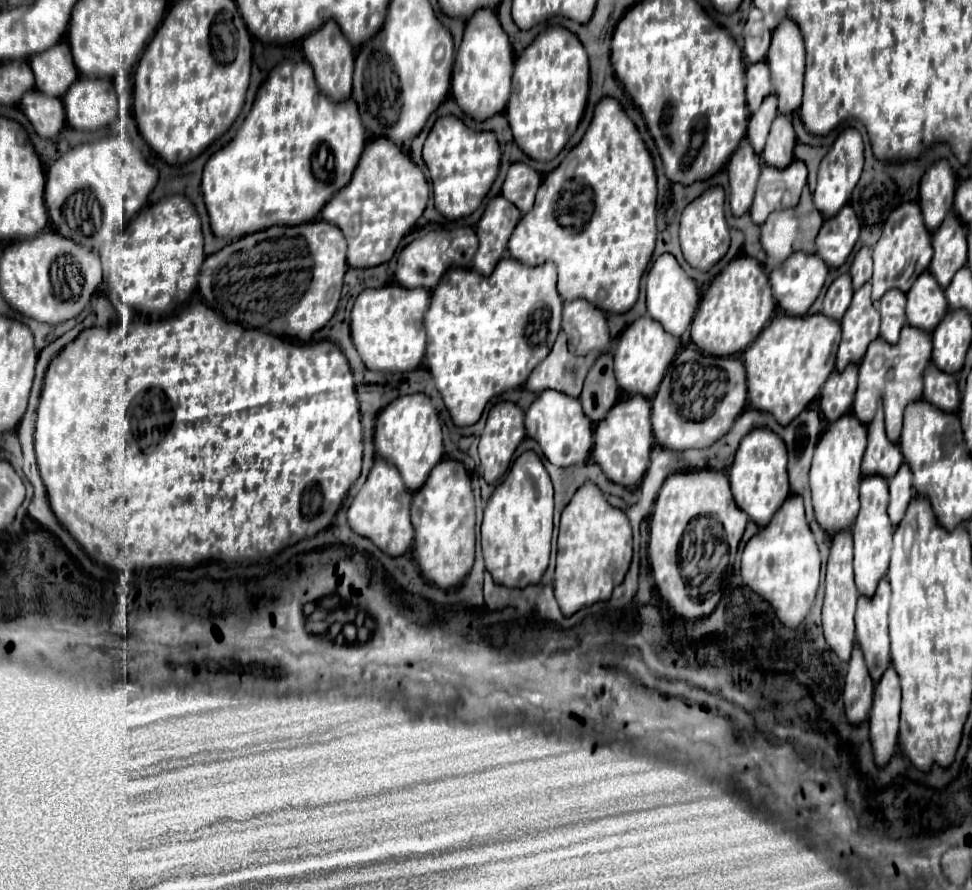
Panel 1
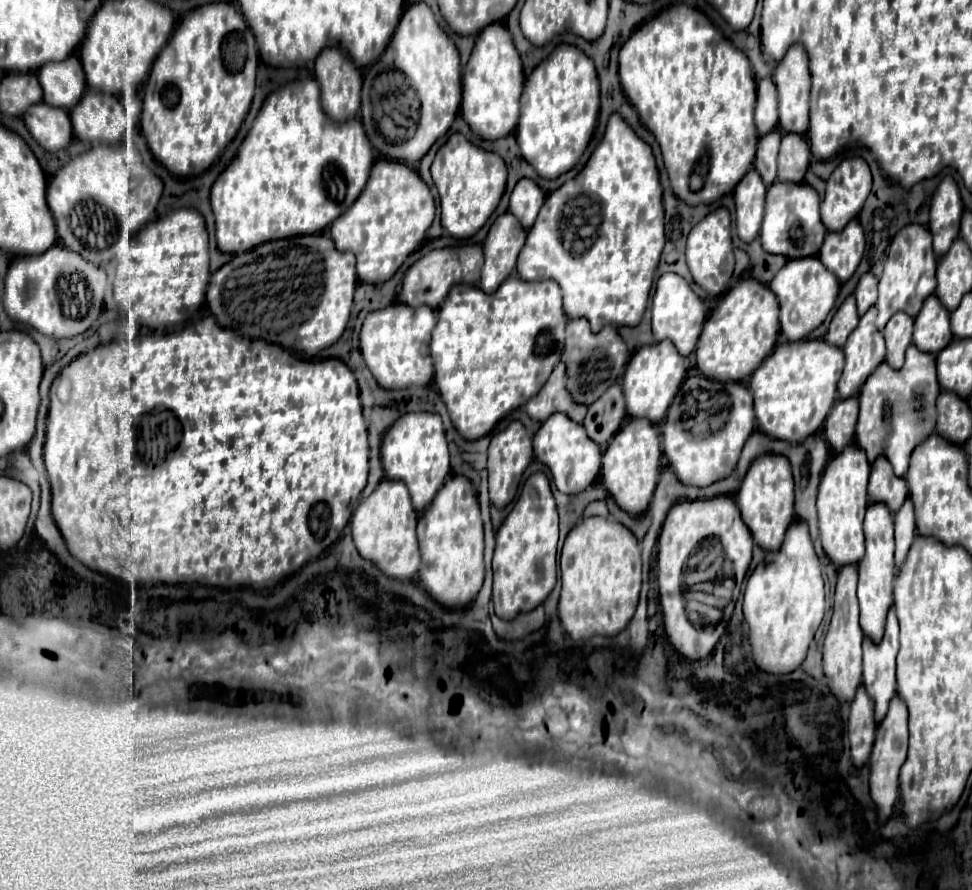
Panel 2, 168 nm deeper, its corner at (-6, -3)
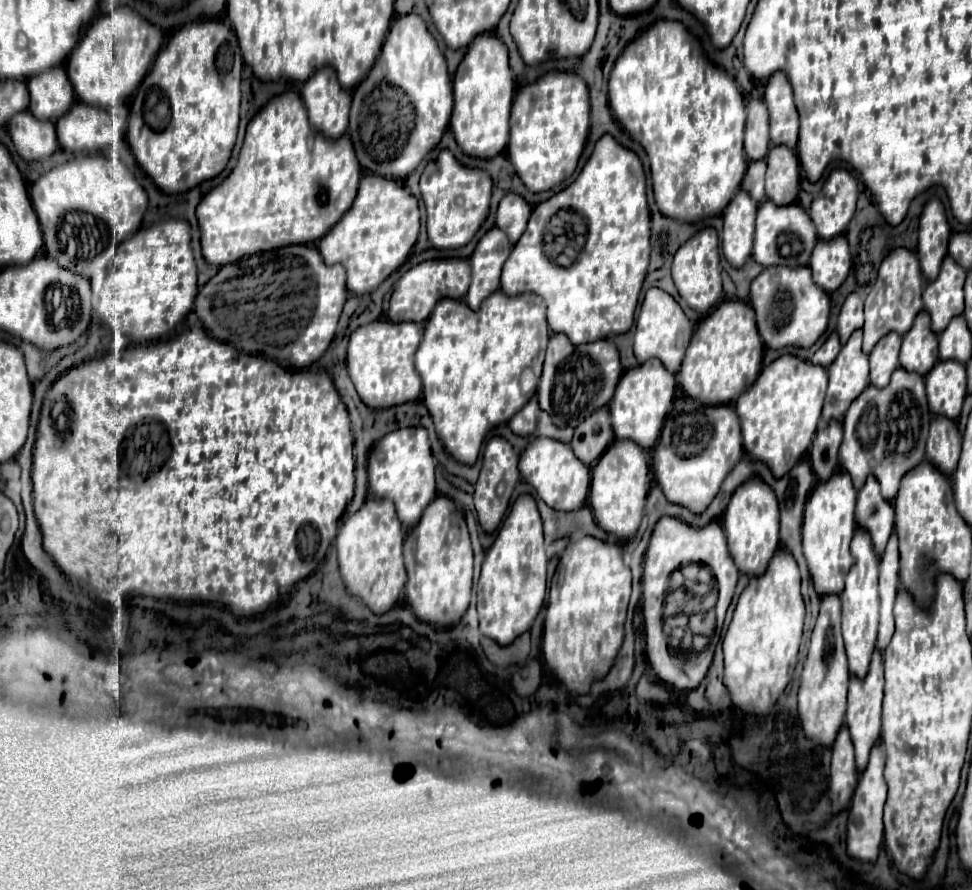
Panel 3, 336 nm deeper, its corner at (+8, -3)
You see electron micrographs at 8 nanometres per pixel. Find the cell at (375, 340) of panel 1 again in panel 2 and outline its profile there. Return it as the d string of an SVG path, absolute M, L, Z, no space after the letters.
M394 302L366 316L360 330L360 350L366 366L382 388L424 386L432 380L434 368L430 358L430 332L436 326L436 310L430 306L408 306Z

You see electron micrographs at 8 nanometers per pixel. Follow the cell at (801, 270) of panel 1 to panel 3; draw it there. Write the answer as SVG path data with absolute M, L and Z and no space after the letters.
M806 266L764 268L750 286L750 306L756 312L756 326L764 344L774 350L786 346L810 348L828 328L830 298L822 288L814 286L812 274Z

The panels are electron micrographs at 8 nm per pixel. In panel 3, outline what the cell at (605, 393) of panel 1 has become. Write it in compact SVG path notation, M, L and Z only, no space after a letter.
M600 408L576 426L570 446L578 460L582 460L586 466L592 466L606 452L612 440L614 432L610 424L610 414L606 408Z

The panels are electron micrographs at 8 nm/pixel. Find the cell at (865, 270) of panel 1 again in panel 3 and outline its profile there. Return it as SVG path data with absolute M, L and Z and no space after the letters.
M850 294L840 310L838 316L838 326L836 332L840 336L840 342L846 344L846 338L850 338L850 334L858 328L862 328L864 324L864 314L862 314L862 298L858 294Z

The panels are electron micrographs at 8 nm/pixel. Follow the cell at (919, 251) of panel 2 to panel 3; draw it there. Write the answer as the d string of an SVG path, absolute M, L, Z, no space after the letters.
M896 248L884 258L878 270L876 284L872 286L872 292L868 294L864 302L864 318L866 318L864 328L862 328L864 330L864 344L862 344L864 354L870 354L870 350L878 344L878 340L884 338L886 334L896 332L902 336L910 330L916 314L922 310L922 286L924 286L924 278L922 278L916 254L912 254L906 248Z

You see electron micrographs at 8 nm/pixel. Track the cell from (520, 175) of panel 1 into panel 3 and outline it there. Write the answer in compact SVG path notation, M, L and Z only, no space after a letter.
M508 192L500 206L498 206L498 214L496 214L496 226L506 232L506 236L510 238L512 244L518 242L518 238L524 234L528 218L532 214L530 204L526 204L526 200L518 194Z

